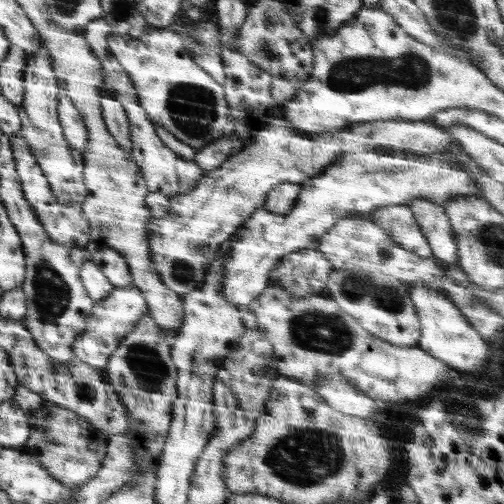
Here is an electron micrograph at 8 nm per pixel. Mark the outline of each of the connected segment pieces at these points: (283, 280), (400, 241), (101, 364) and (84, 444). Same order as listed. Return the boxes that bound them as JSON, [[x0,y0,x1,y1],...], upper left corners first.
[[270,249,333,297],[370,205,434,258],[75,286,149,369],[23,399,107,489]]

